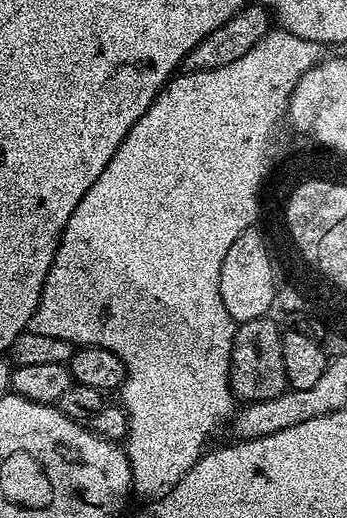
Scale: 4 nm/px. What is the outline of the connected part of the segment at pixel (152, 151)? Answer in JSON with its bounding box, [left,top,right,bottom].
[32,28,324,500]

